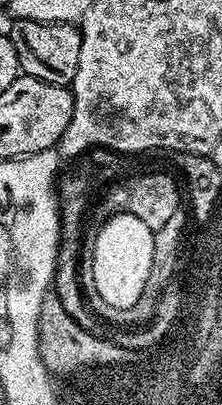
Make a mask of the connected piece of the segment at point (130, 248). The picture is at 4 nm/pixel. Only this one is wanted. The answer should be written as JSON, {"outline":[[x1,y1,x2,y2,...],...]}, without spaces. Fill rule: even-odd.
{"outline":[[119,213,108,218,99,226,96,238,92,241,92,270,94,287,101,302,112,309,132,311,134,303,146,287,146,275,150,275,150,263,154,261,155,232,138,219,138,215]]}

